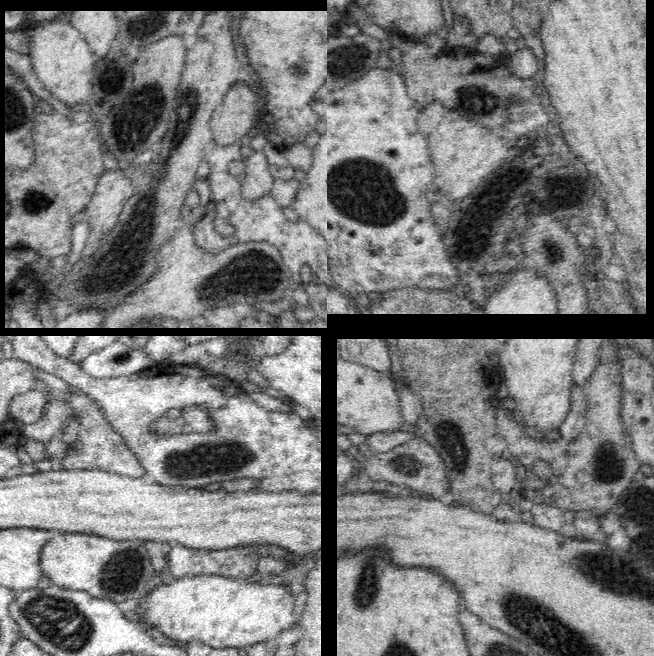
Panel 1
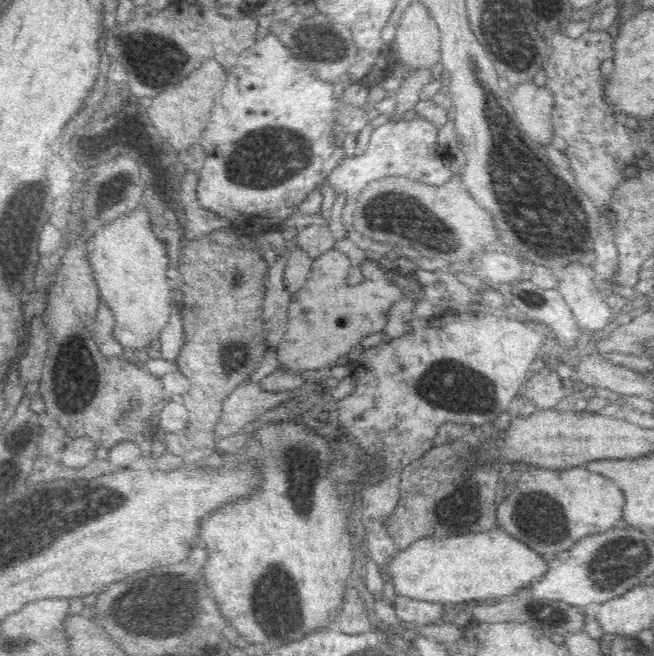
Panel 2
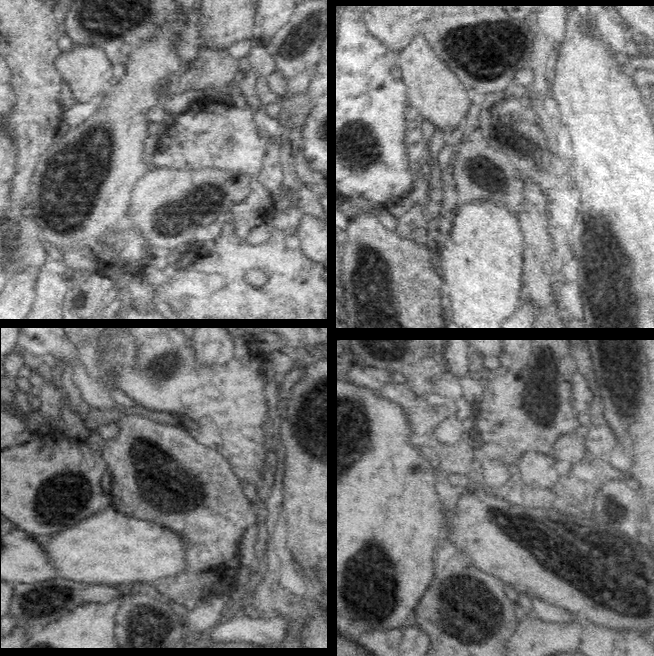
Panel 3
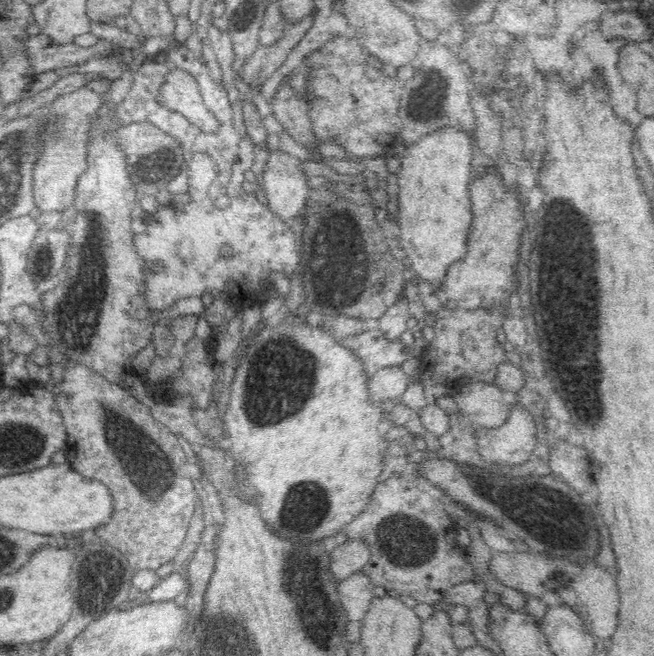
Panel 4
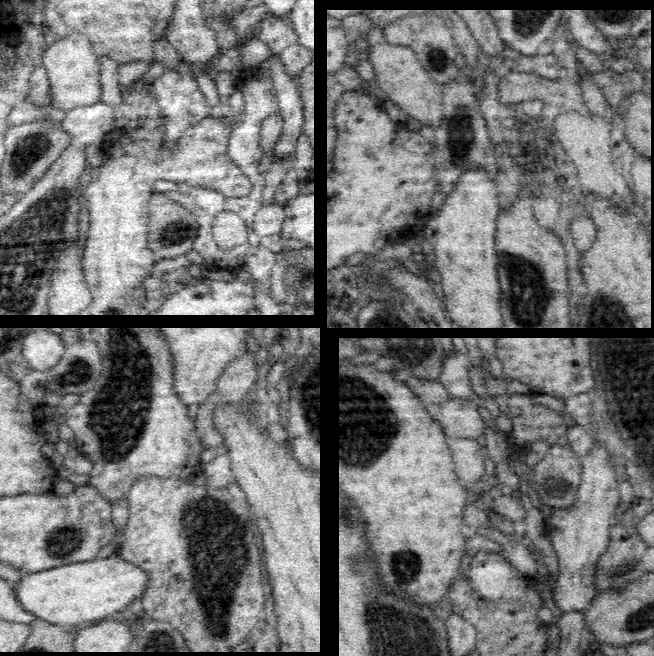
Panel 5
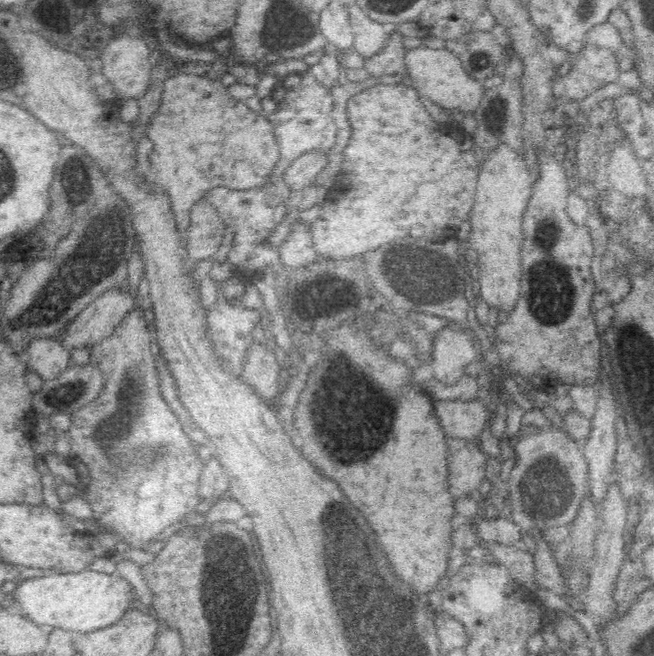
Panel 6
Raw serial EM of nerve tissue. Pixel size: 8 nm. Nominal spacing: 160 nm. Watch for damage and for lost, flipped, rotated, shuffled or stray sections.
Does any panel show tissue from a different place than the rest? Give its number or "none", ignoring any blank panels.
none

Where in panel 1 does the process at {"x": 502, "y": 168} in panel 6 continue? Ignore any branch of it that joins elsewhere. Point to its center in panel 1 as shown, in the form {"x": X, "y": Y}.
{"x": 536, "y": 363}

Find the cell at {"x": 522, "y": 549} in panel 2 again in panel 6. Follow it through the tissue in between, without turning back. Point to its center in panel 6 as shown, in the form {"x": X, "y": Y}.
{"x": 85, "y": 603}

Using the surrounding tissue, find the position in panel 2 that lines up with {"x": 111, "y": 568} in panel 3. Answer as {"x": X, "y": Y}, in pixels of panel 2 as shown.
{"x": 498, "y": 587}

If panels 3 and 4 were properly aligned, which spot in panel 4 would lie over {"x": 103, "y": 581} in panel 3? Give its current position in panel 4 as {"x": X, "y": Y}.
{"x": 66, "y": 532}

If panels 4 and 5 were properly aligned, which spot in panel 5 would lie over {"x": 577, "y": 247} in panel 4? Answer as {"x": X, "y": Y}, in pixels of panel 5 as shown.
{"x": 620, "y": 316}

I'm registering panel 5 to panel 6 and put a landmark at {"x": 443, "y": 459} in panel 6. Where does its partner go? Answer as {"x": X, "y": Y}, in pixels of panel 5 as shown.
{"x": 447, "y": 449}

